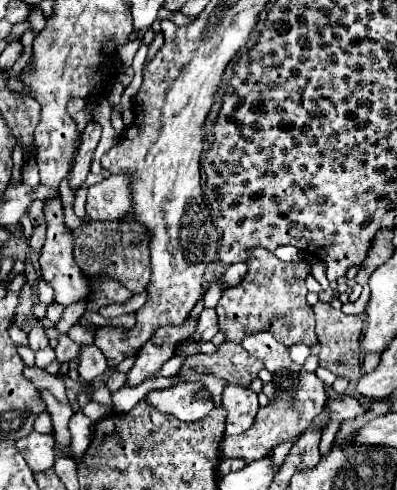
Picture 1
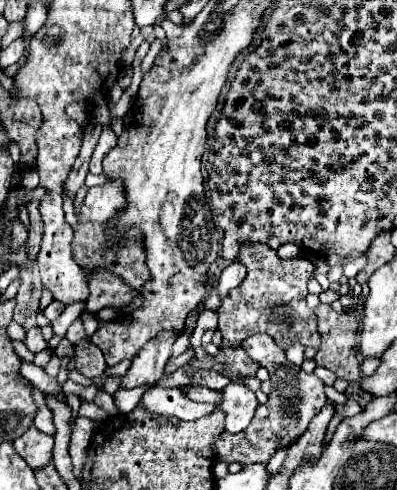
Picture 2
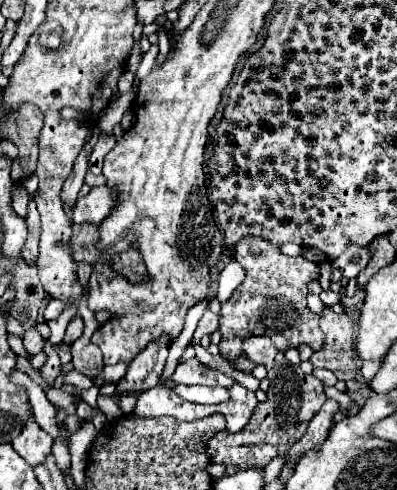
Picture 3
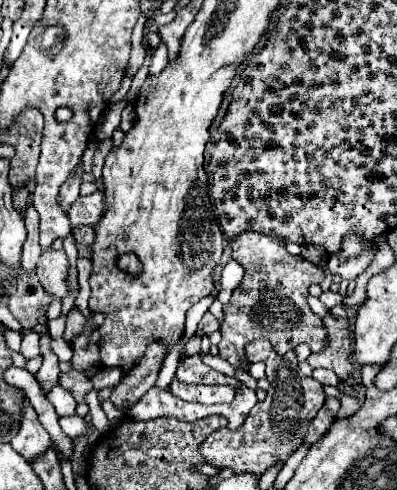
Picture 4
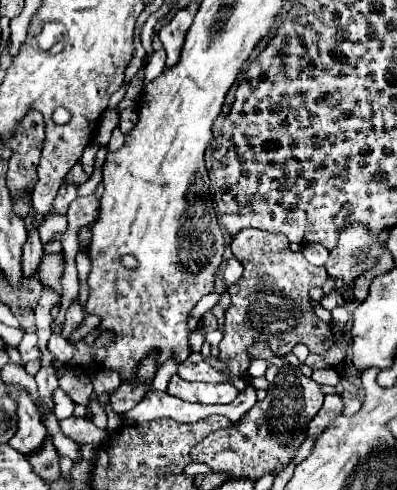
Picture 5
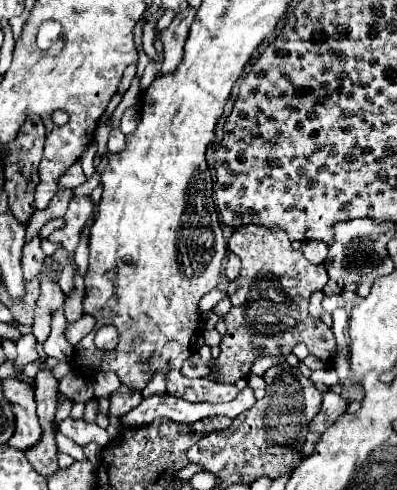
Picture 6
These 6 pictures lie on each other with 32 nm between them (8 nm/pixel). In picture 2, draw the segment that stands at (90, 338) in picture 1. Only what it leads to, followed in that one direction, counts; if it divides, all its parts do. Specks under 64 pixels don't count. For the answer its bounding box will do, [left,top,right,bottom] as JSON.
[66,320,88,342]

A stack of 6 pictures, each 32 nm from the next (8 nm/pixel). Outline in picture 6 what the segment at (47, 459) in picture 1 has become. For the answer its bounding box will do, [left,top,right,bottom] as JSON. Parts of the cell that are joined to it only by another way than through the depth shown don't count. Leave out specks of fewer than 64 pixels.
[4,378,42,450]

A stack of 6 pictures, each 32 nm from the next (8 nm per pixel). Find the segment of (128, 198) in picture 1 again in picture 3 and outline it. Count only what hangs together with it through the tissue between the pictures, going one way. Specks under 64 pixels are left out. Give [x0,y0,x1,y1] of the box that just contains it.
[72,186,118,224]

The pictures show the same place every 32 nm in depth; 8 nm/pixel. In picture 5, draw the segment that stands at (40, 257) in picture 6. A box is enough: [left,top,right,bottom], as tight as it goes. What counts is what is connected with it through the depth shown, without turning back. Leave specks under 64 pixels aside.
[22,208,44,276]

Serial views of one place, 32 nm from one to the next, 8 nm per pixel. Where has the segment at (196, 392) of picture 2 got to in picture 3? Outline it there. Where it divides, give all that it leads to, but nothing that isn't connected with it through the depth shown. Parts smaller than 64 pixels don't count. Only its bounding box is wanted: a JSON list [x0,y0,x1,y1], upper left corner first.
[172,384,228,404]

